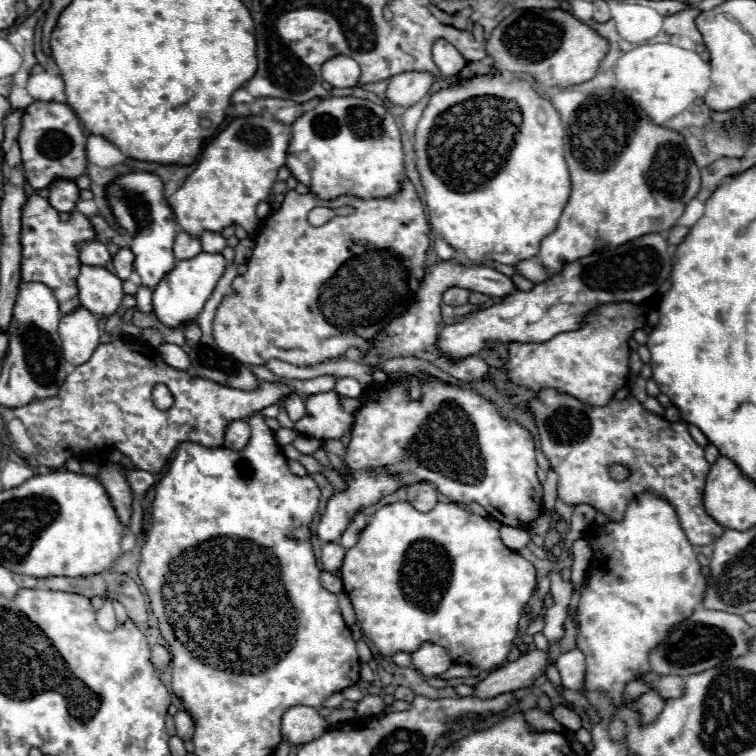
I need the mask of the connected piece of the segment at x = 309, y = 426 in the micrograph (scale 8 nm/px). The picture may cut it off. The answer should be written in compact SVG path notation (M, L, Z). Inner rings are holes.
M322 392L306 398L306 416L294 422L294 430L304 436L312 436L318 440L342 438L352 426L352 414L344 412L338 404L338 394Z

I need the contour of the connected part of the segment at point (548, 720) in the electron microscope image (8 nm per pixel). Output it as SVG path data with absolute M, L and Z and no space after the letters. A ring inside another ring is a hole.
M532 708L526 712L526 722L532 730L536 732L544 732L544 730L562 730L562 726L554 720L552 714L548 712L542 712L538 708Z

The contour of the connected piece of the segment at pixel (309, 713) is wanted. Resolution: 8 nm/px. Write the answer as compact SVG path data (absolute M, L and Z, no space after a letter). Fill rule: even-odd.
M294 706L288 708L282 716L282 738L292 746L310 742L328 730L330 726L322 718L316 708L310 706Z

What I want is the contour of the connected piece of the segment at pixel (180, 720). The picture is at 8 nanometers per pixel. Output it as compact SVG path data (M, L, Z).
M180 710L180 712L174 716L174 722L176 722L176 732L178 732L178 736L180 736L182 740L192 738L192 734L194 734L194 722L192 722L192 718L190 718L184 710Z

